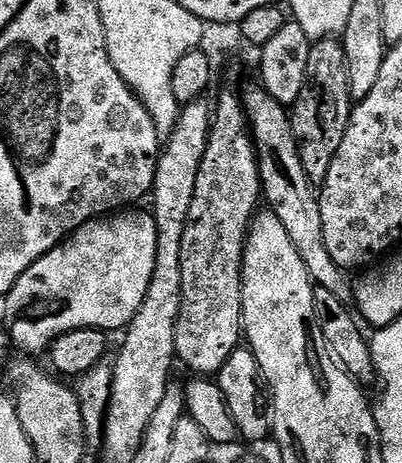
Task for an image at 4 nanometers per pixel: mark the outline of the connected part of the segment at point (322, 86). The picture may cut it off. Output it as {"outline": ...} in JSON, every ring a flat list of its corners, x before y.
{"outline":[[342,38,314,40,309,49,309,65,305,69,301,97,297,97,297,101,289,107,293,137,301,153,301,165,305,165,307,179,312,185,322,185,325,181,329,165,333,165,333,157,337,157,337,149,341,149,341,140,345,138,352,106]]}

